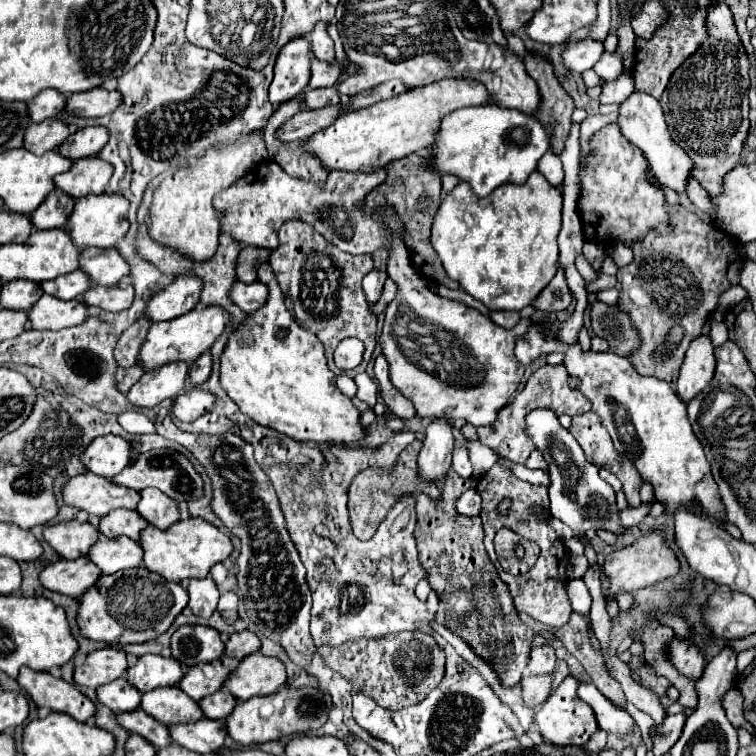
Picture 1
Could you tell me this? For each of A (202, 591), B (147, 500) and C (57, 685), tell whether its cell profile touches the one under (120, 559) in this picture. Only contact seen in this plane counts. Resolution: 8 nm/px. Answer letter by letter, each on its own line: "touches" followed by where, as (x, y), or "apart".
A: apart
B: apart
C: apart

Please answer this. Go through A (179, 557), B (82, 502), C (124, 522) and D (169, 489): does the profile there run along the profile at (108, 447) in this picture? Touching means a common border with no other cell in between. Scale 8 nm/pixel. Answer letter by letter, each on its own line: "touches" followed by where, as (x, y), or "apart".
A: apart
B: touches (98, 474)
C: apart
D: touches (121, 470)

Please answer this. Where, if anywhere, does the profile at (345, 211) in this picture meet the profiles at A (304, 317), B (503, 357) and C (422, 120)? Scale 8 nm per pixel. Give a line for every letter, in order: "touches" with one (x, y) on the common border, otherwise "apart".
A: touches (320, 234)
B: touches (383, 229)
C: touches (354, 170)

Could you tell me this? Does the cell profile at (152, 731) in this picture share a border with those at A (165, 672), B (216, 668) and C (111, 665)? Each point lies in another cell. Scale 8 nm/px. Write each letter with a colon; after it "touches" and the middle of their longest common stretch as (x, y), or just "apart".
A: apart
B: apart
C: apart

